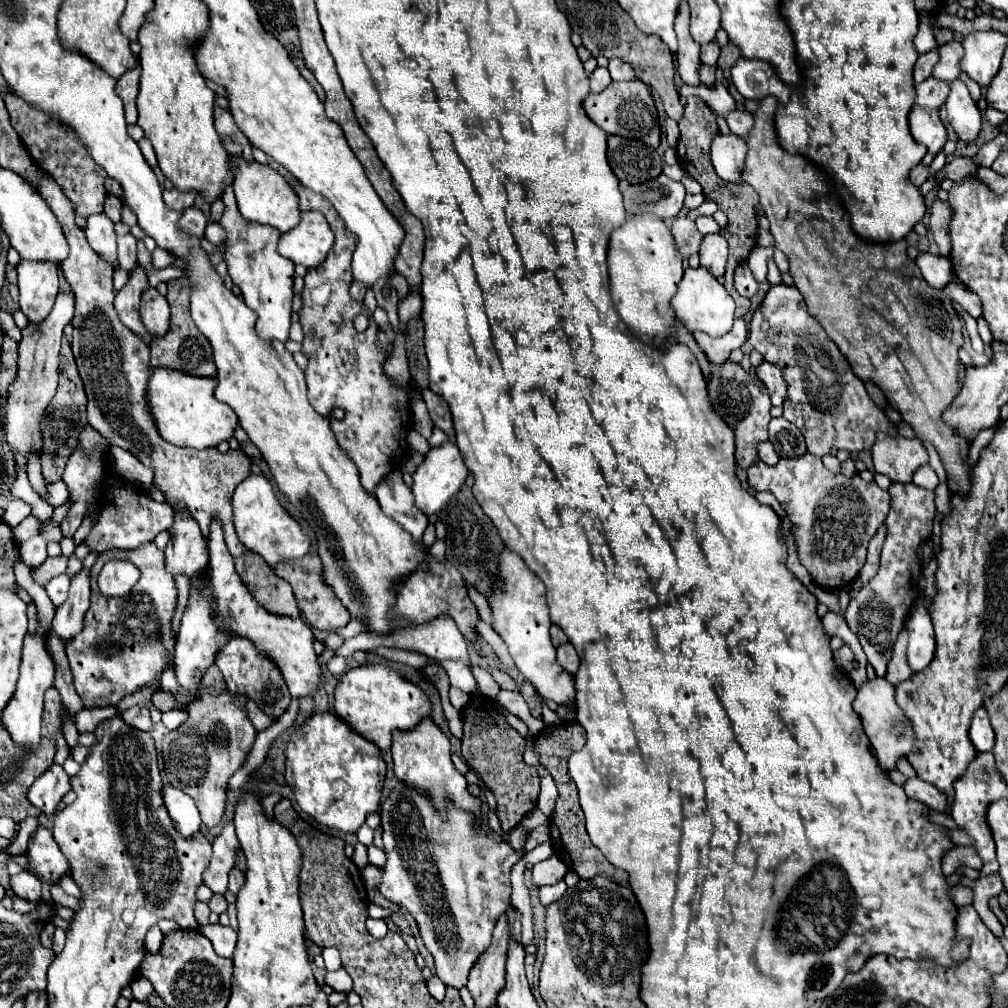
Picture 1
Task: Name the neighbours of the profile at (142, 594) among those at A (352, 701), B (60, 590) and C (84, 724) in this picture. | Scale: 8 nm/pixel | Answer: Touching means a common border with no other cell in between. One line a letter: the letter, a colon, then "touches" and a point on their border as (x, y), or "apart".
A: apart
B: apart
C: touches (100, 707)

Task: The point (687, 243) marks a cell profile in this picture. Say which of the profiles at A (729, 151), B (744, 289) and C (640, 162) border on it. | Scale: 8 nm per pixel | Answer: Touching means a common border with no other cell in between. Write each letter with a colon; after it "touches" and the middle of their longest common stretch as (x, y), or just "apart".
A: apart
B: apart
C: apart

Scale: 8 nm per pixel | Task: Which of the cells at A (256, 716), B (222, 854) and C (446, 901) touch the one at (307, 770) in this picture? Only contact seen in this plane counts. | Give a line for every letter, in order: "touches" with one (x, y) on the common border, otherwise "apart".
A: apart
B: apart
C: touches (381, 802)

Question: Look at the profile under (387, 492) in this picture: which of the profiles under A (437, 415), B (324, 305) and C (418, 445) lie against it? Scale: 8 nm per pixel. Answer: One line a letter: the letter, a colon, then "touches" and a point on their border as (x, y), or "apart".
A: apart
B: touches (383, 479)
C: apart

